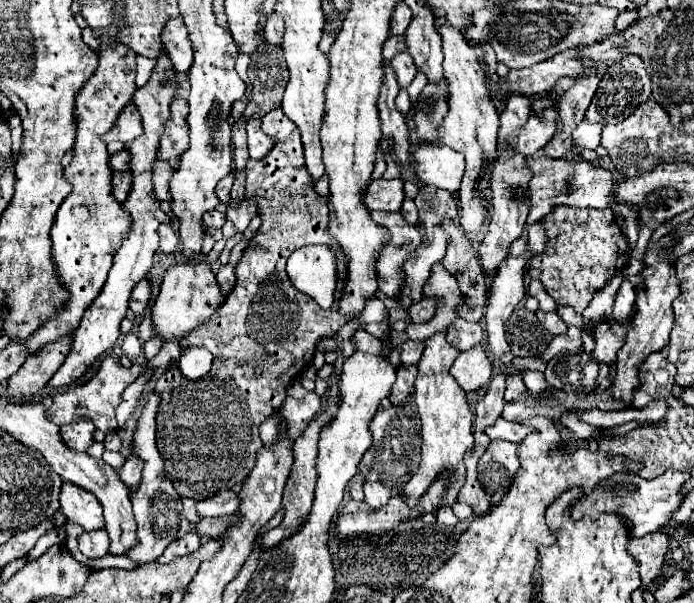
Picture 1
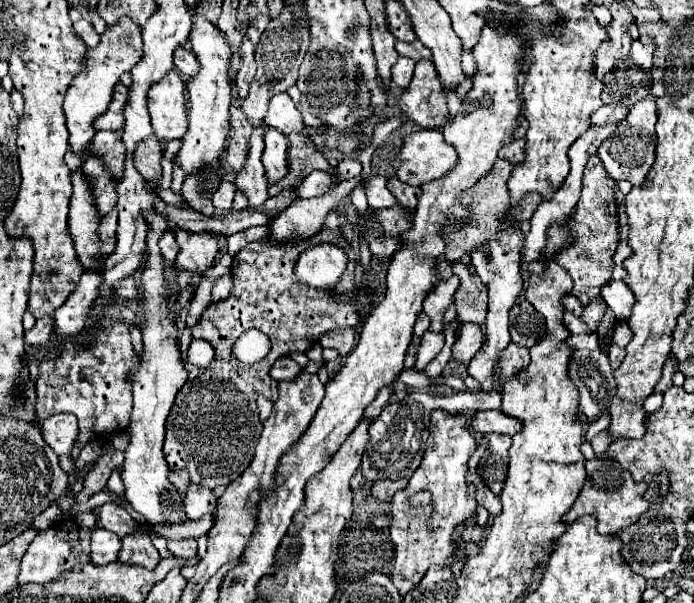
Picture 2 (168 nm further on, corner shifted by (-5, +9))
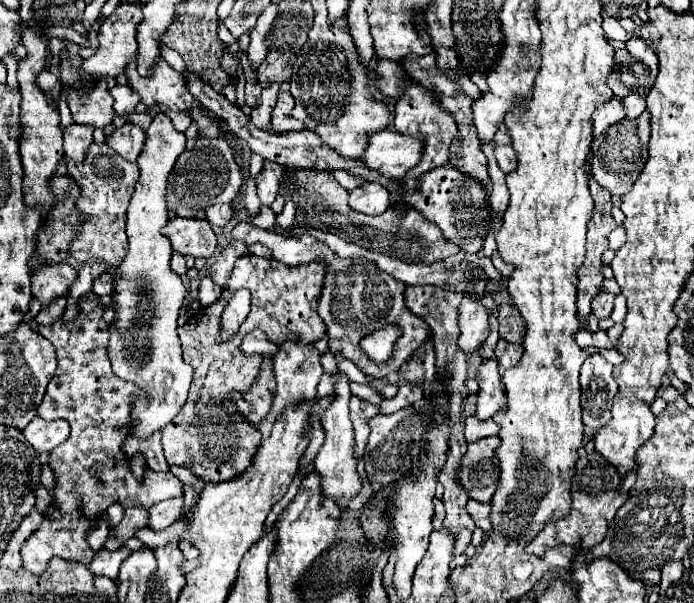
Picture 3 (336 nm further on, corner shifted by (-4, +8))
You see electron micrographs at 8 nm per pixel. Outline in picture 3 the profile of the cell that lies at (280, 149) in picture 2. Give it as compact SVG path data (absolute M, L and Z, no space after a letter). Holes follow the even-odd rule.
M263 161L263 171L257 175L257 195L261 199L261 205L271 205L279 193L279 187L285 177L285 165L273 163L273 161Z

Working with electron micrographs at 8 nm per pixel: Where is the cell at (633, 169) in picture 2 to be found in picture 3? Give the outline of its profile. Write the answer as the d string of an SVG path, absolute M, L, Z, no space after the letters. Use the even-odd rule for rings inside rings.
M641 113L633 121L621 121L613 125L609 131L603 133L603 137L597 137L593 143L593 177L595 181L611 191L613 195L625 195L633 183L637 181L645 161L647 161L647 143L649 143L649 113Z

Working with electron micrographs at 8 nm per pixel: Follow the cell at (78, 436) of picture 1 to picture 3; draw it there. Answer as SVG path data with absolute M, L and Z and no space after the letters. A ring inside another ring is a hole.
M35 417L23 429L23 435L37 451L51 451L69 437L69 423L65 419L45 421L41 417Z

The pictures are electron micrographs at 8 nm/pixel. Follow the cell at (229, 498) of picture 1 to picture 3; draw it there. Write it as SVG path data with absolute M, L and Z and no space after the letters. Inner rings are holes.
M183 495L173 497L169 501L161 501L161 505L153 505L153 509L149 509L151 513L149 527L155 531L169 527L171 523L181 519L181 509L183 509Z

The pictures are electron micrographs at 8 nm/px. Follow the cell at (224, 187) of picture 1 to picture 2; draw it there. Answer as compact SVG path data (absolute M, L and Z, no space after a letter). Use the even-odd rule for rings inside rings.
M224 180L220 186L218 186L218 192L214 192L214 208L216 212L230 212L232 210L232 200L234 200L234 184L230 180Z

